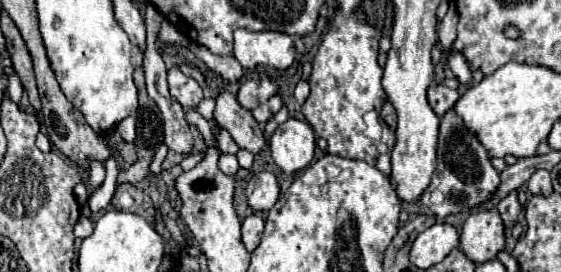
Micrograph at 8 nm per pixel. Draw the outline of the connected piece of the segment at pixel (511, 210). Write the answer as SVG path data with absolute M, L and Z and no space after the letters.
M516 189L516 191L510 191L510 193L500 201L498 211L500 211L502 219L504 219L506 229L510 229L510 227L514 225L516 217L518 217L518 213L522 211L522 207L520 207L520 203L518 203L518 189Z

